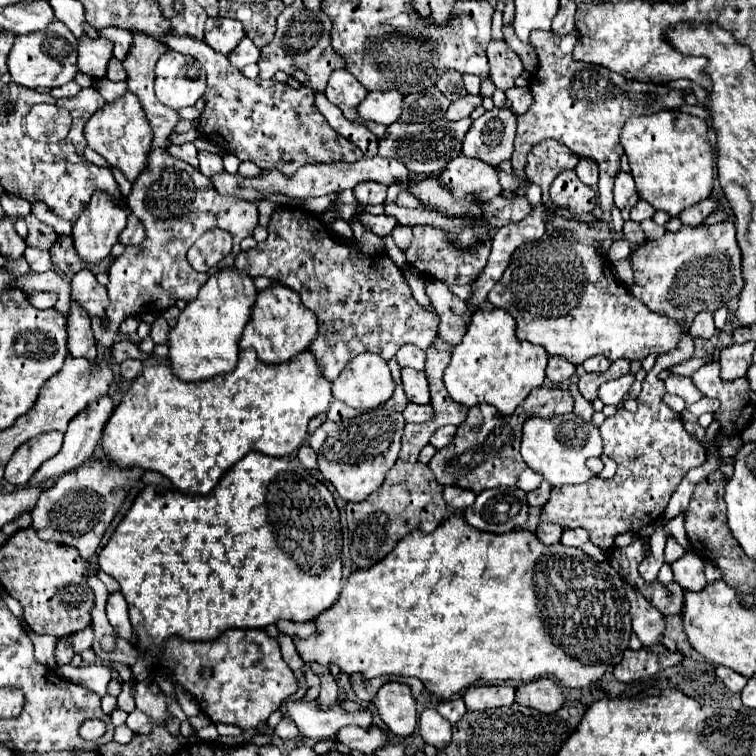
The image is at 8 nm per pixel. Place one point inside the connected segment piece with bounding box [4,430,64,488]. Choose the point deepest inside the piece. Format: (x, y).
(22, 465)

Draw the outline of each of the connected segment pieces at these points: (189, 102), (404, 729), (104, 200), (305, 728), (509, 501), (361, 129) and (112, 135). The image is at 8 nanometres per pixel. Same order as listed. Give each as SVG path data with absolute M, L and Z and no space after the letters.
M178 52L160 56L156 62L156 96L164 106L172 110L194 106L204 90L206 74L196 58Z
M386 682L376 698L374 704L380 712L382 722L394 732L396 736L410 736L418 724L418 712L416 712L416 700L412 696L410 686L398 684L398 682Z
M94 192L92 200L88 202L86 210L80 214L80 218L74 222L74 230L72 230L72 238L74 238L74 248L76 254L90 266L98 266L112 250L112 246L118 242L120 232L126 226L126 216L128 210L120 208L114 204L112 196L104 194L104 192Z
M292 700L282 708L286 718L292 718L300 732L314 740L336 738L338 730L356 724L356 726L372 726L372 710L362 708L358 712L346 712L342 706L334 706L332 710L322 710L316 702Z
M484 490L464 512L464 518L472 528L504 534L520 528L528 520L528 508L524 490Z
M316 92L316 108L320 110L320 114L328 120L328 124L342 134L344 138L348 138L350 142L354 142L364 156L376 156L378 154L378 138L362 124L362 122L352 122L348 118L344 118L344 114L340 114L340 108L336 108L324 92Z
M126 92L122 98L100 108L86 122L84 136L88 140L88 146L106 158L110 168L118 168L130 182L140 176L140 170L144 170L144 162L148 162L148 154L152 150L152 130L144 118L140 102L132 92Z

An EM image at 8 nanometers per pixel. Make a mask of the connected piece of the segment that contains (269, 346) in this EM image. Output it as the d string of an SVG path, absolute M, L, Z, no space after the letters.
M274 284L272 288L258 294L252 318L242 332L240 348L254 348L264 364L284 364L290 362L294 356L310 350L316 336L316 316L302 304L300 296L284 284Z

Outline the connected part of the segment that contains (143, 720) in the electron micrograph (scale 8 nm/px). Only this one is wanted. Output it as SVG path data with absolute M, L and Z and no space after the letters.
M134 710L128 714L128 720L126 720L126 726L132 730L132 732L138 732L140 728L144 728L148 724L148 716L142 714L140 710Z

